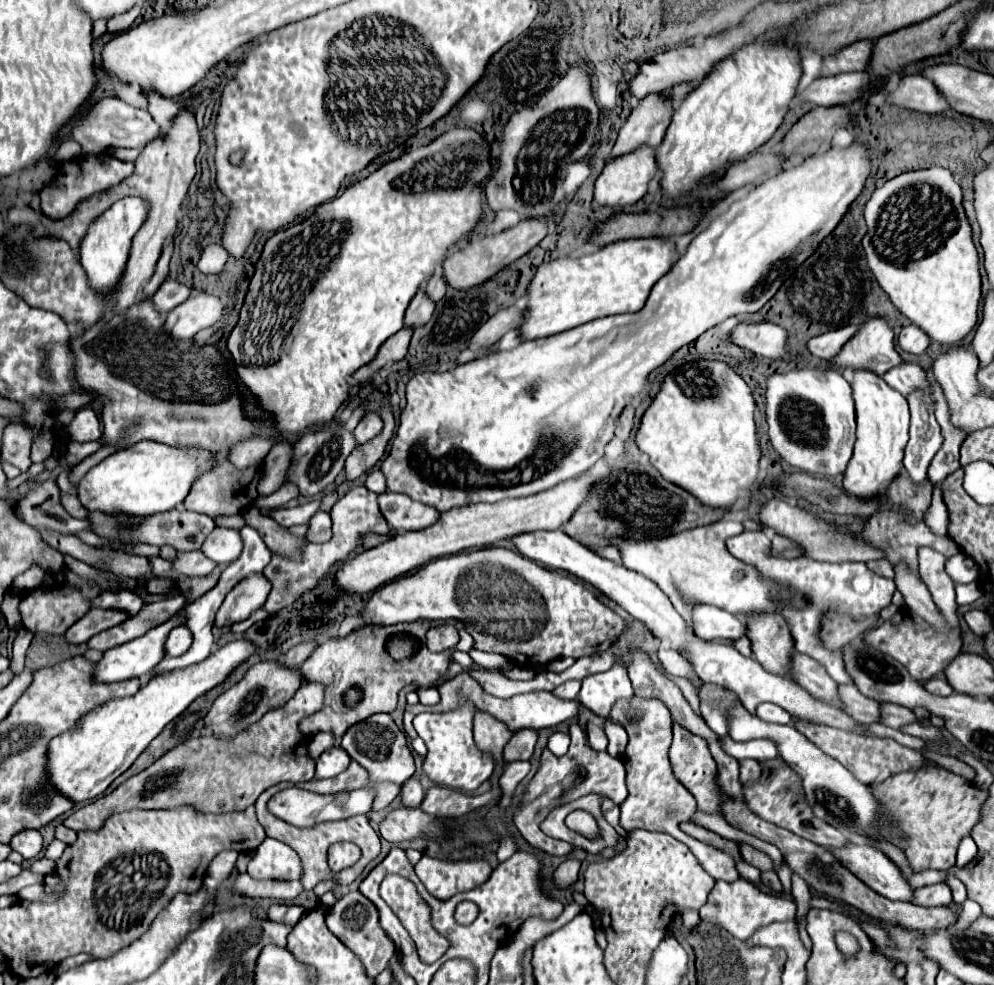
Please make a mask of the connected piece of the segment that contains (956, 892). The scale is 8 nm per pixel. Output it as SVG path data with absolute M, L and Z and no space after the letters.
M947 876L945 878L945 884L951 888L953 901L955 903L962 904L968 898L965 884L955 878L955 876Z

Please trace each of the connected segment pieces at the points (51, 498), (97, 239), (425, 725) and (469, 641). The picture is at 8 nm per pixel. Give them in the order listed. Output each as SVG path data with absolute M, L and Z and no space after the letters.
M51 476L31 490L19 502L19 512L23 520L33 528L47 528L63 534L77 534L79 530L89 530L87 520L77 520L69 516L59 502L57 478Z
M127 196L117 200L113 206L107 208L107 212L99 214L93 224L89 224L85 238L81 238L81 264L89 276L89 282L95 290L99 292L109 292L121 278L123 268L129 258L129 248L131 248L131 238L133 234L141 228L145 216L147 216L149 206L145 200Z
M463 702L459 708L443 714L419 714L413 720L417 734L427 746L427 756L423 762L423 774L427 774L435 784L447 786L461 792L473 792L481 782L485 782L493 772L493 760L477 750L473 742L473 702Z
M455 622L457 626L457 632L459 632L459 642L455 646L455 650L463 650L463 652L469 652L473 648L473 638L465 632L465 626L461 622Z

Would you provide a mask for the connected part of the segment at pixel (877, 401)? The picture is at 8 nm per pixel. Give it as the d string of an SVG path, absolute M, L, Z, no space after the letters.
M855 370L851 390L857 412L857 442L853 458L845 470L843 490L853 496L873 498L903 470L903 450L909 440L909 408L905 396L889 388L889 384L871 370Z

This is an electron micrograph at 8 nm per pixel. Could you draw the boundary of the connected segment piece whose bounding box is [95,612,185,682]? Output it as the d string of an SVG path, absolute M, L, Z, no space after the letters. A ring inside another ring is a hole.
M181 612L177 616L173 616L171 620L167 620L165 624L159 624L155 628L151 628L145 636L131 640L127 644L121 644L113 650L107 650L103 660L97 662L95 666L95 678L101 682L119 682L119 680L127 680L127 678L139 678L141 674L149 674L165 656L165 640L169 636L169 632L177 626L185 624L185 618L181 616Z

